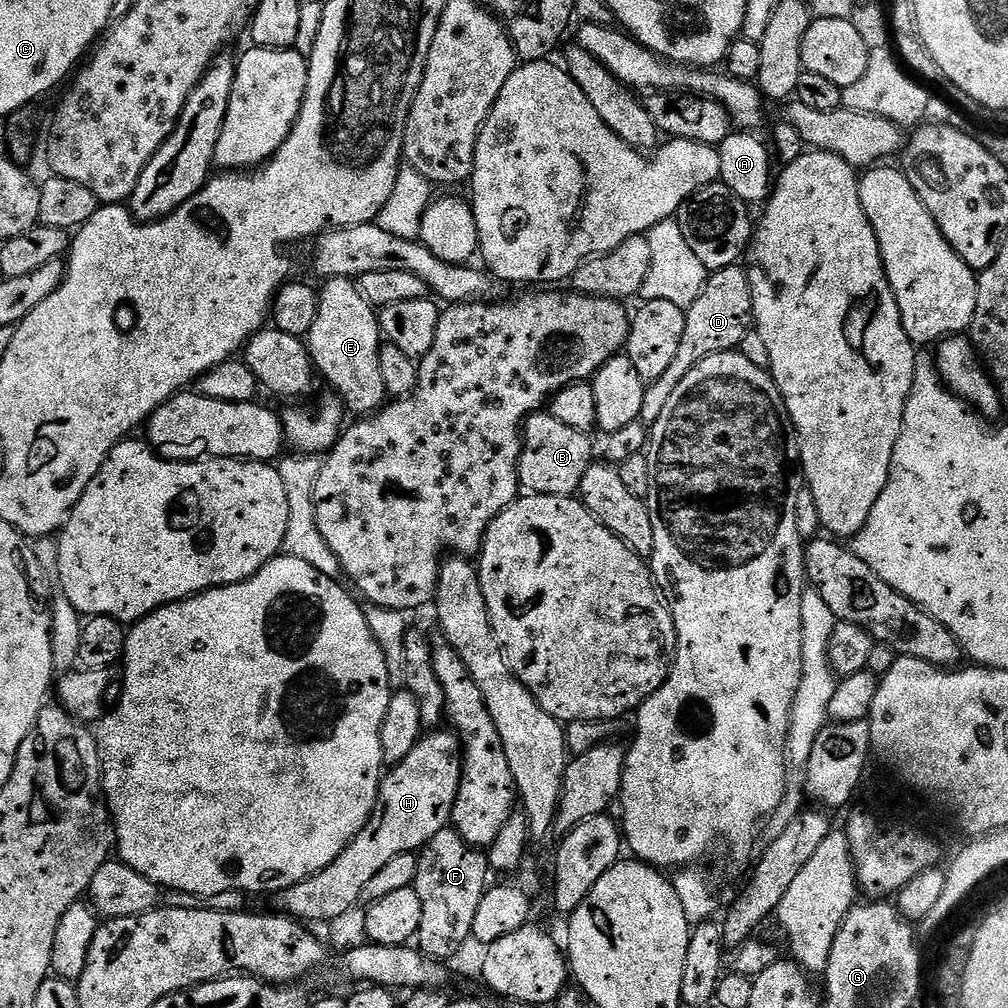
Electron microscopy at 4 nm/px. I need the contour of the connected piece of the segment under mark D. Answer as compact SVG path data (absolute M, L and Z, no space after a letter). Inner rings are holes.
M739 263L715 269L709 275L706 286L702 286L702 294L698 294L696 301L686 309L684 317L686 330L682 330L682 343L679 344L670 367L644 389L639 423L645 426L658 422L662 409L666 407L666 402L670 402L670 394L674 394L678 382L682 382L682 378L686 378L686 374L690 374L690 370L694 370L694 366L702 362L702 358L739 349L742 338L753 331L752 291L747 271Z

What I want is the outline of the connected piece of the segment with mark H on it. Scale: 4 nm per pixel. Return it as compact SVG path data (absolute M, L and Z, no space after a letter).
M432 730L421 735L414 750L410 750L410 754L406 754L406 758L402 758L402 762L391 765L383 773L380 781L380 793L376 799L374 810L370 814L366 826L362 826L362 830L349 842L346 850L342 850L342 854L338 854L338 858L334 858L334 862L330 866L326 866L326 870L322 870L279 893L278 900L284 903L283 911L302 922L313 920L331 922L340 915L346 914L351 908L356 908L360 904L363 888L370 882L370 878L374 878L374 874L378 874L378 870L382 870L382 866L386 866L386 862L398 858L398 854L419 853L424 844L430 842L430 838L434 838L434 834L438 834L438 830L449 827L457 788L460 785L461 756L462 749L455 732Z

